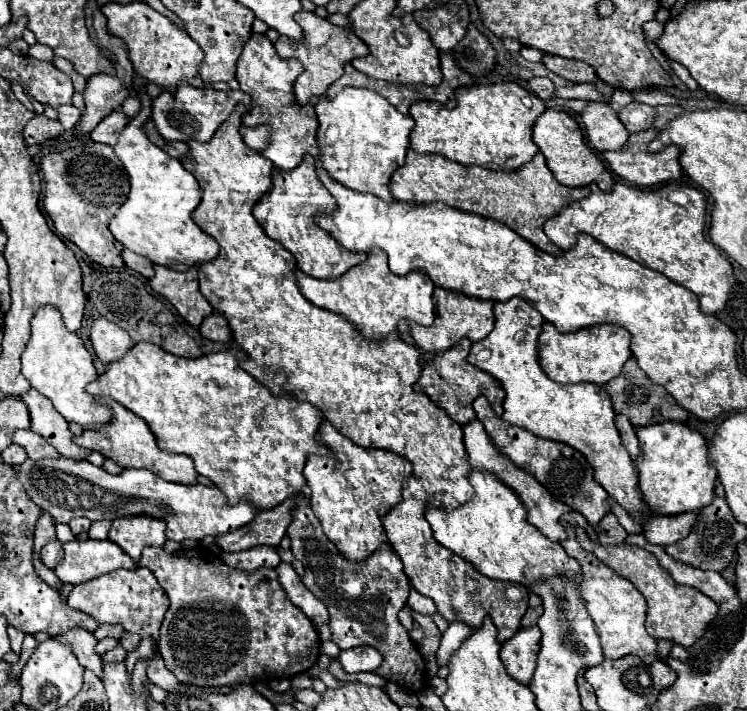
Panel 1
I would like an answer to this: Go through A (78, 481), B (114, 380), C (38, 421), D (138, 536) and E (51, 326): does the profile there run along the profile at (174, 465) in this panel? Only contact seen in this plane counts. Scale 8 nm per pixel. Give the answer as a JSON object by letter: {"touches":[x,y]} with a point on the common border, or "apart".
{"A":{"touches":[159,477]},"B":{"touches":[150,430]},"C":{"touches":[79,445]},"D":"apart","E":{"touches":[101,423]}}

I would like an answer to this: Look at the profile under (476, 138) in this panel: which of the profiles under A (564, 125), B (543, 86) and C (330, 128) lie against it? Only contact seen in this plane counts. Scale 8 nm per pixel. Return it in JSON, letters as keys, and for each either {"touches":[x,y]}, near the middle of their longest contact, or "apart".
{"A":{"touches":[532,131]},"B":{"touches":[535,95]},"C":{"touches":[412,129]}}

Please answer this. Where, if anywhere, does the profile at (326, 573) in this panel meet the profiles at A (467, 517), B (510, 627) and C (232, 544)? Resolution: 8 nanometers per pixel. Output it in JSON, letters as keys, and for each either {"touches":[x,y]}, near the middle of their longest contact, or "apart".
{"A":"apart","B":{"touches":[402,564]},"C":{"touches":[291,515]}}

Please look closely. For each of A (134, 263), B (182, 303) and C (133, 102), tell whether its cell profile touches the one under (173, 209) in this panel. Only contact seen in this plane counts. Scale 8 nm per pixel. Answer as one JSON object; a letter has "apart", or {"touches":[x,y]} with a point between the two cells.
{"A":{"touches":[140,255]},"B":{"touches":[176,269]},"C":{"touches":[140,105]}}

